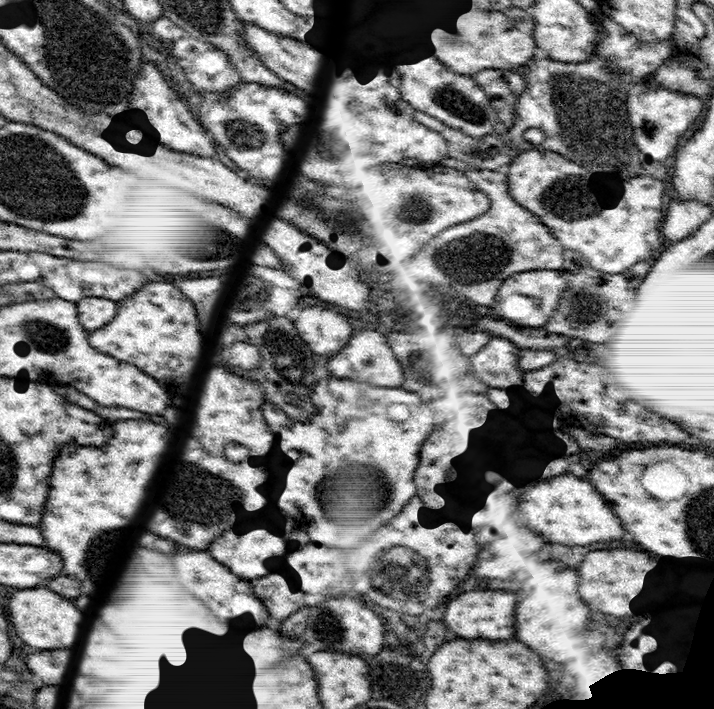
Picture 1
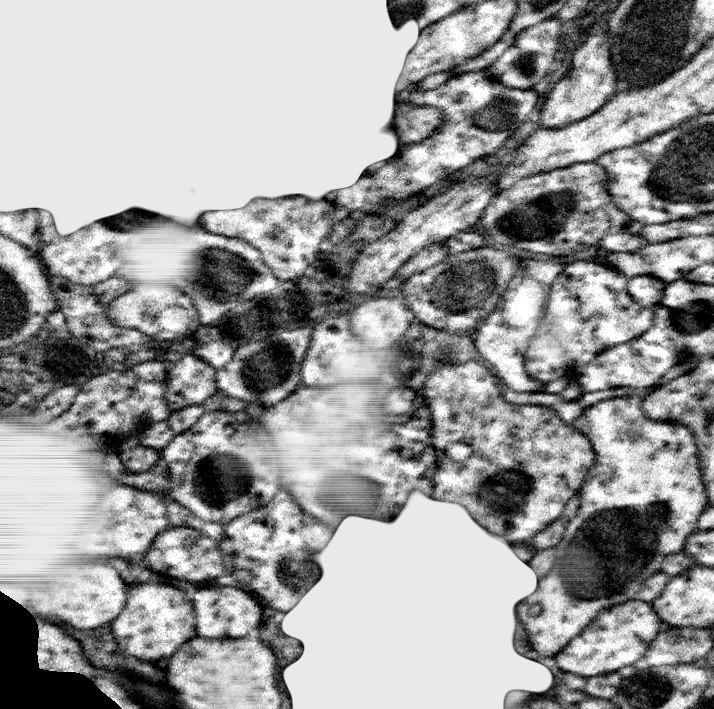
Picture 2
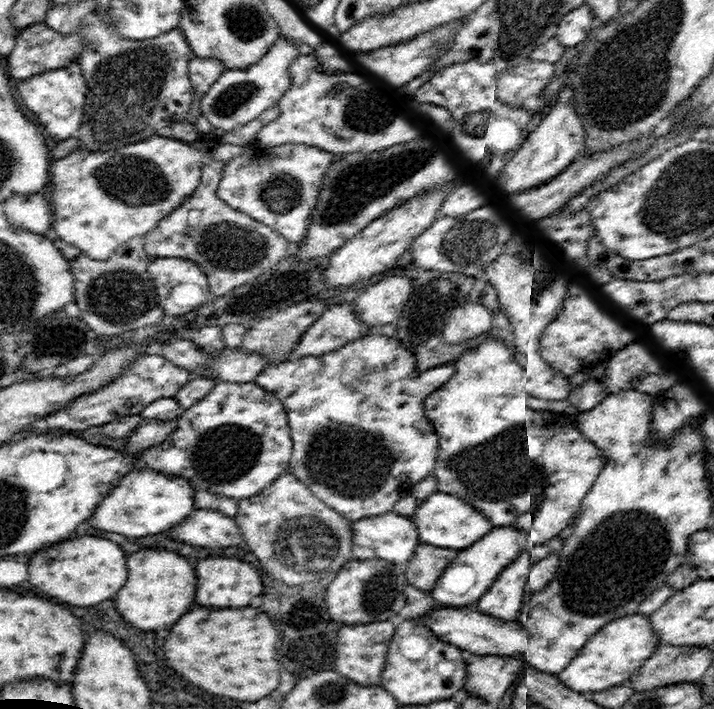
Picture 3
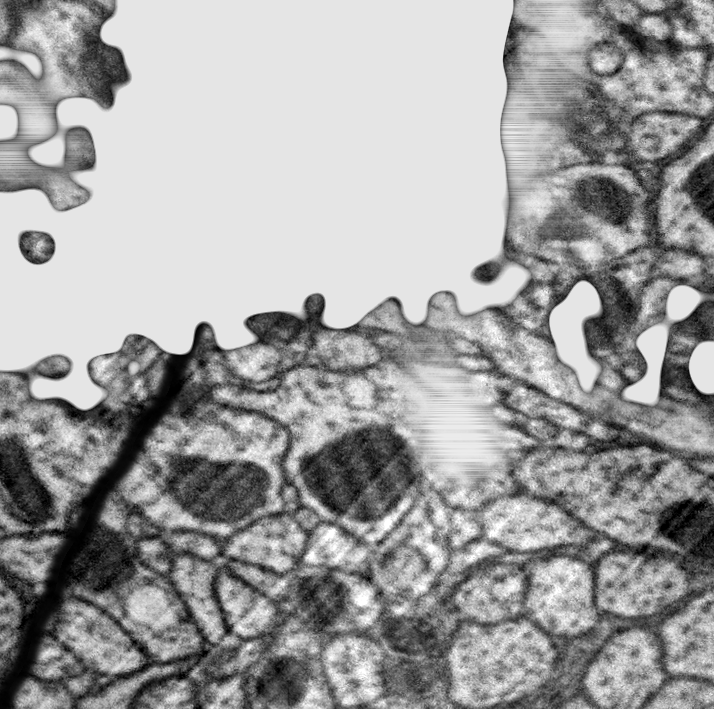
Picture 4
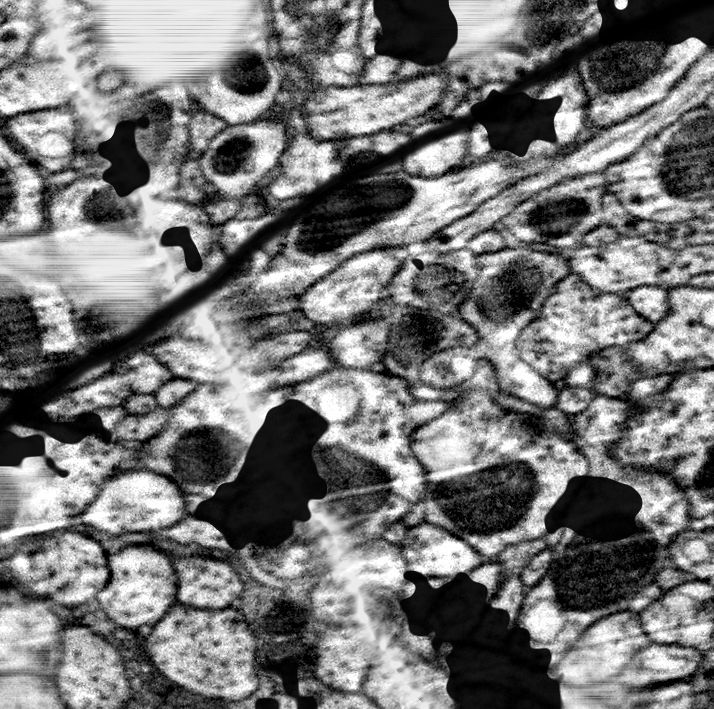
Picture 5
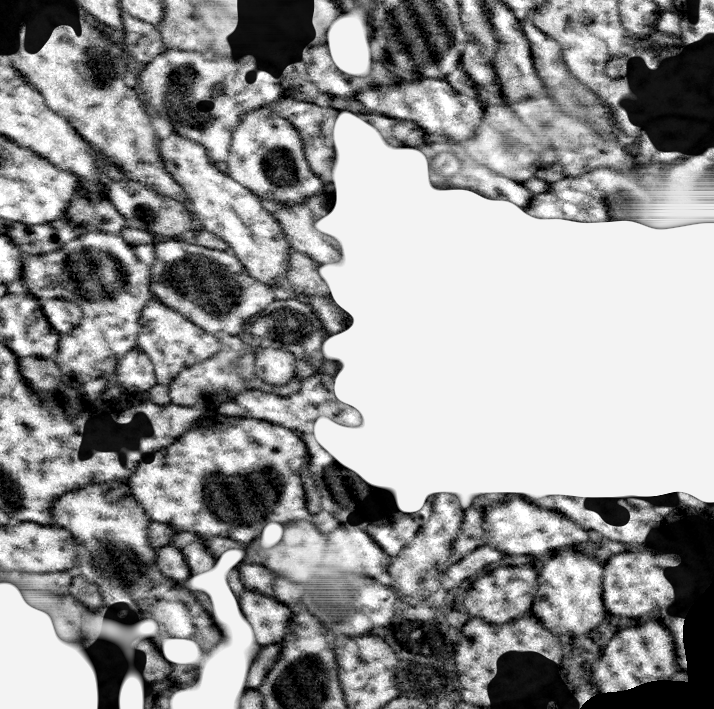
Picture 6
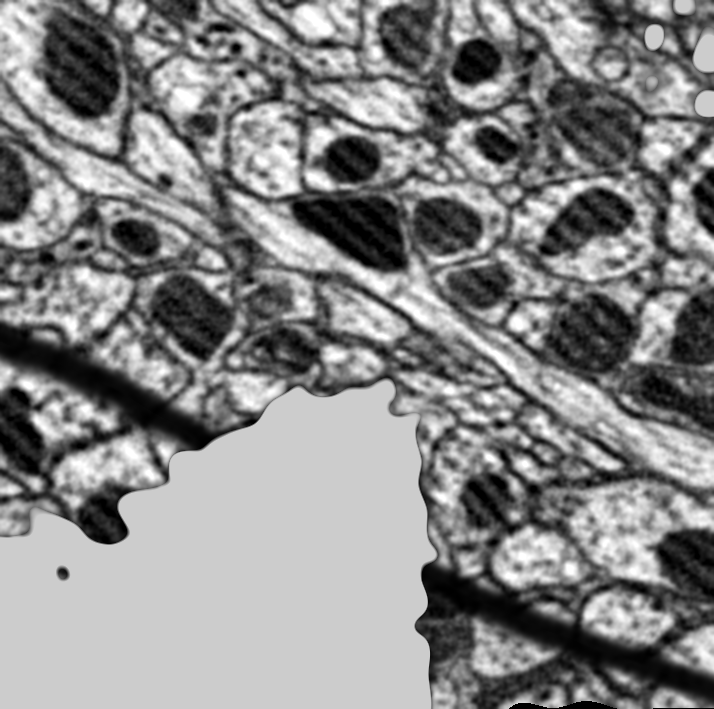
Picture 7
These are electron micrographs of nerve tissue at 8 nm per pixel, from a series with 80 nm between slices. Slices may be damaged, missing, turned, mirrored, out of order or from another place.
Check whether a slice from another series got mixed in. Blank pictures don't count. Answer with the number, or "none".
none

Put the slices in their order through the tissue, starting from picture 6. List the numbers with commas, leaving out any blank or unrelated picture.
6, 4, 7, 5, 3, 1, 2

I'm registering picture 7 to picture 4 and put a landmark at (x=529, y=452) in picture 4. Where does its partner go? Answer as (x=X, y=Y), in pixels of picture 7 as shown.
(x=533, y=478)

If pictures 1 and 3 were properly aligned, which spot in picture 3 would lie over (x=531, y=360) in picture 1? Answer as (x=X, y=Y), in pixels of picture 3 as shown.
(x=170, y=350)

